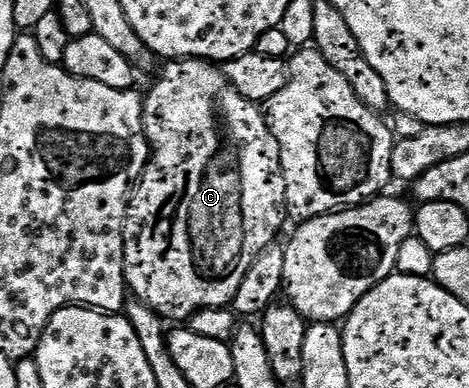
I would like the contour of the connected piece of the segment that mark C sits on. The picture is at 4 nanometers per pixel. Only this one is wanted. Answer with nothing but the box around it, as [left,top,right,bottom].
[124,59,286,323]

